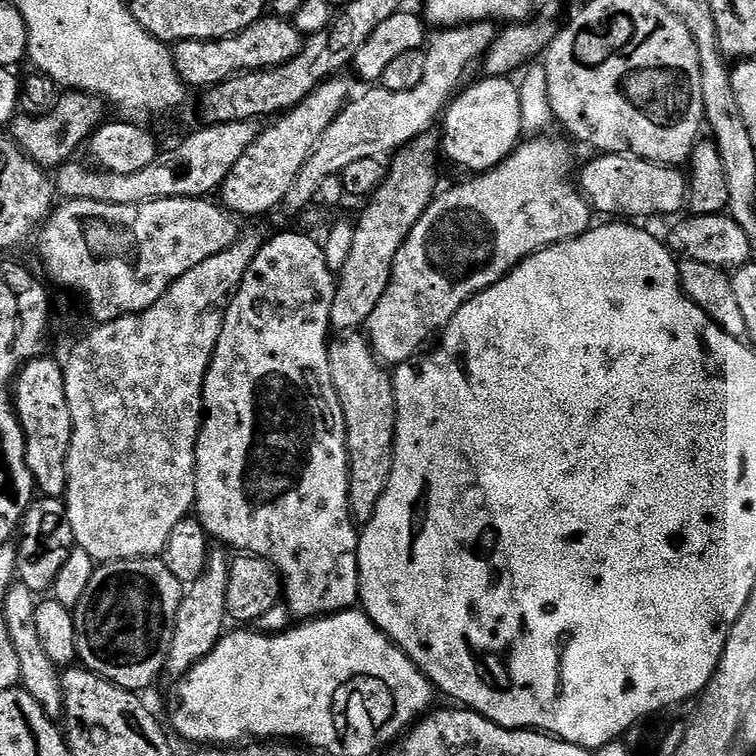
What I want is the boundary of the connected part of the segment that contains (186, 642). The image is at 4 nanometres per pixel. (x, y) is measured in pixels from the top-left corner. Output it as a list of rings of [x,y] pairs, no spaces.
[[[209,551],[206,568],[193,584],[187,585],[186,591],[181,595],[178,618],[174,622],[174,638],[170,642],[166,665],[167,675],[172,675],[172,678],[185,676],[198,661],[212,653],[216,643],[225,635],[224,624],[228,620],[226,586],[230,582],[230,560],[223,556],[223,551],[220,552]]]

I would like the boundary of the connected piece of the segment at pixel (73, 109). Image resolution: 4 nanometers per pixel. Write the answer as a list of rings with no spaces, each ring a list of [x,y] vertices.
[[[65,91],[56,101],[52,110],[44,116],[17,115],[10,125],[10,135],[28,159],[45,170],[59,169],[61,164],[69,163],[76,151],[83,149],[92,139],[97,128],[105,123],[105,101],[87,92]]]

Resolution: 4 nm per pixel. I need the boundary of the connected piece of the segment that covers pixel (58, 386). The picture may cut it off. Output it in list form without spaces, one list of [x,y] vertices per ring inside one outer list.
[[[37,358],[20,369],[14,381],[14,407],[24,432],[26,466],[40,496],[63,497],[66,458],[72,437],[70,406],[66,402],[66,378],[61,361]]]

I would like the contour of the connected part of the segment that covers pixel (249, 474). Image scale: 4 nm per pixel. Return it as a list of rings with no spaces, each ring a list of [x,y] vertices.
[[[284,232],[269,239],[258,250],[246,270],[246,278],[234,294],[224,315],[222,330],[218,334],[216,349],[204,383],[204,419],[200,421],[200,433],[196,439],[196,503],[194,515],[208,531],[213,541],[221,540],[223,547],[237,548],[240,554],[257,556],[276,567],[282,577],[282,596],[288,611],[296,618],[333,616],[335,612],[347,612],[357,607],[360,598],[360,571],[358,570],[358,546],[360,532],[348,502],[348,444],[344,415],[334,390],[330,374],[330,306],[334,302],[337,277],[326,262],[326,254],[319,243],[300,232]]]

